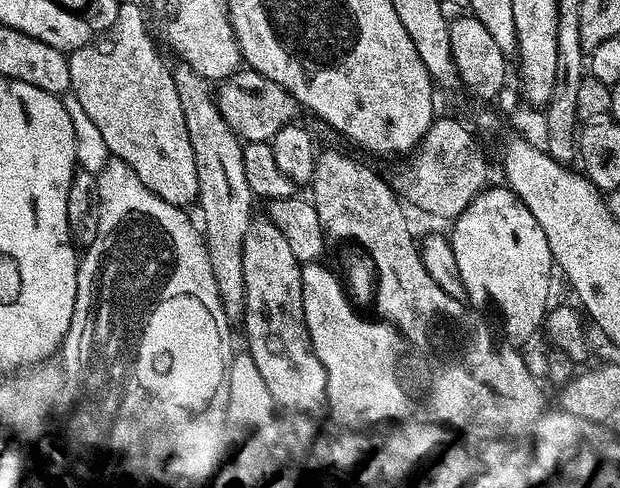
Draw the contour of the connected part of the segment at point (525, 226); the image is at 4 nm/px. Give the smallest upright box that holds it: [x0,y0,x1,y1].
[450,187,554,341]

